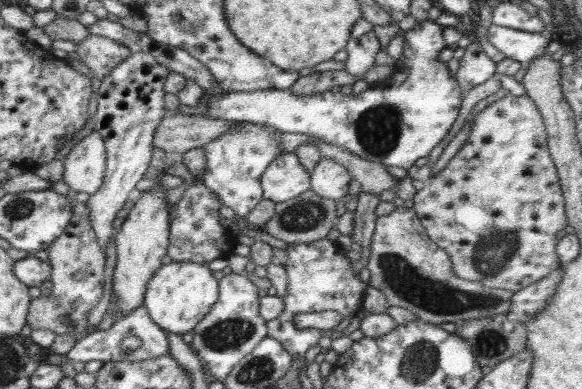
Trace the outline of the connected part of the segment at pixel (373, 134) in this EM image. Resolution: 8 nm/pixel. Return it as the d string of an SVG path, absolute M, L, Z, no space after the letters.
M446 21L419 22L415 27L402 31L405 38L402 53L402 62L393 65L393 74L381 82L369 86L369 89L360 95L343 97L339 94L316 94L311 96L297 96L289 90L269 89L266 91L225 92L211 96L205 116L213 119L227 120L228 122L251 122L271 126L279 132L305 134L317 138L325 143L344 147L367 161L383 164L385 167L403 167L409 169L424 162L445 137L457 115L463 98L463 91L451 77L452 66L445 65L438 60L438 55L447 47L443 41L443 30Z

